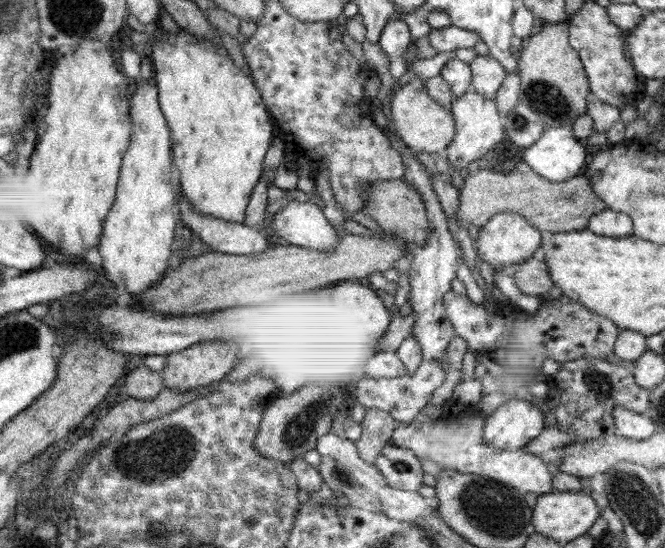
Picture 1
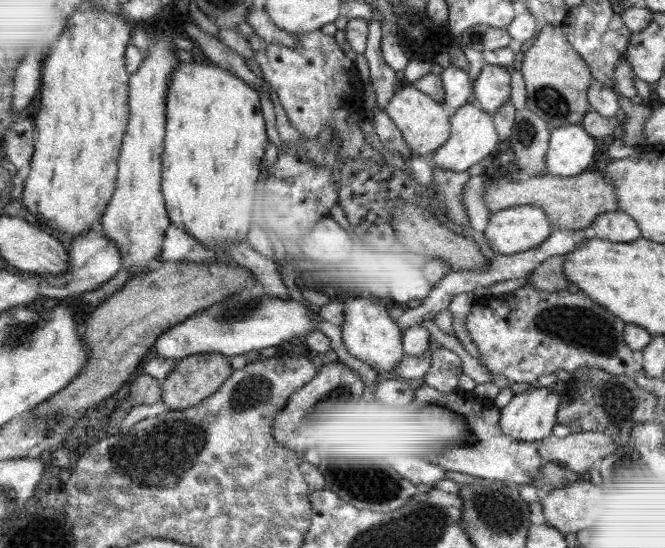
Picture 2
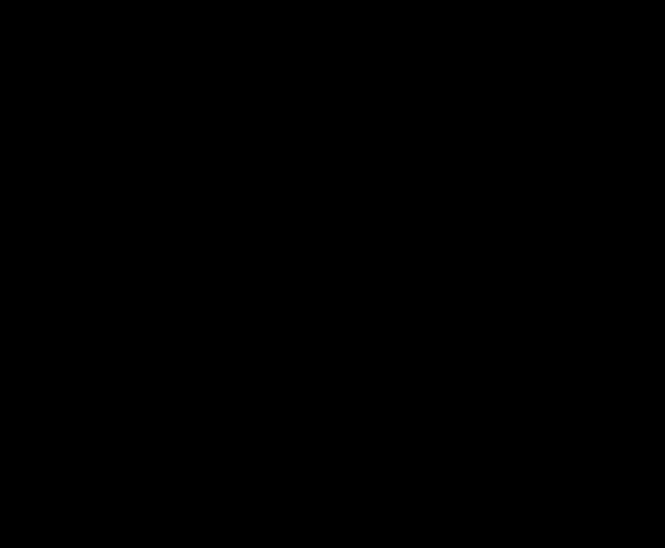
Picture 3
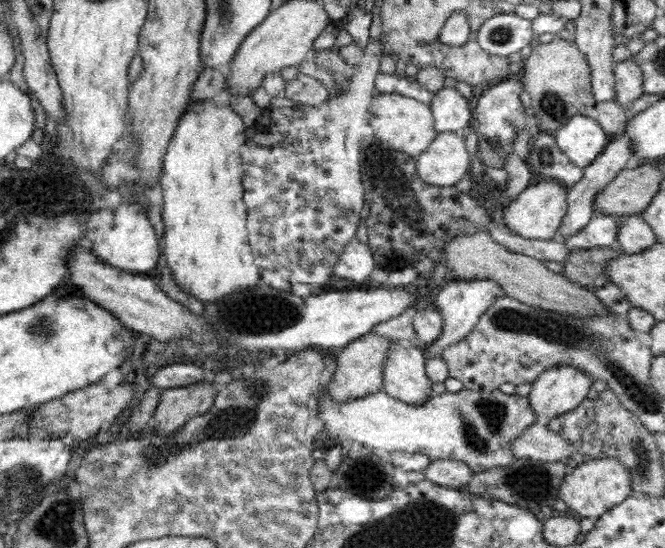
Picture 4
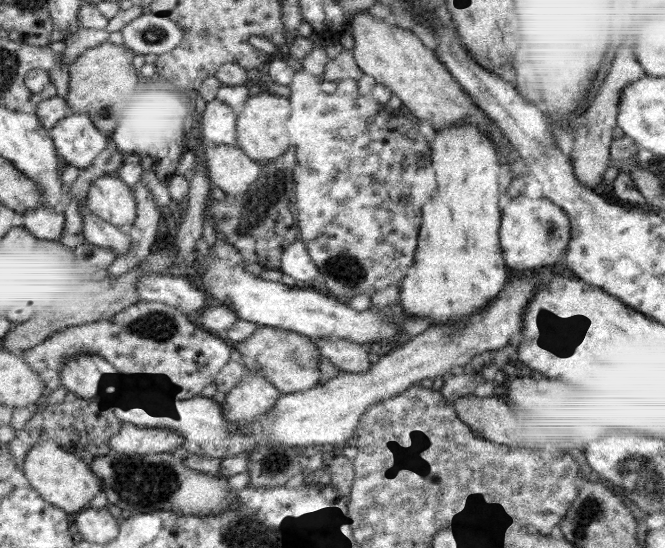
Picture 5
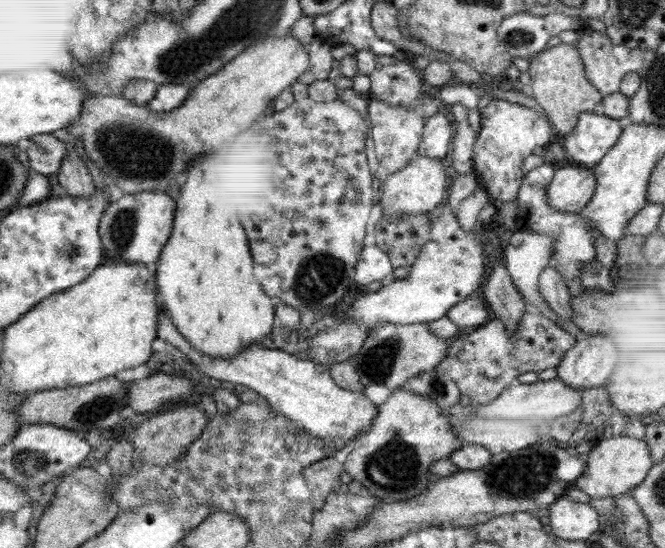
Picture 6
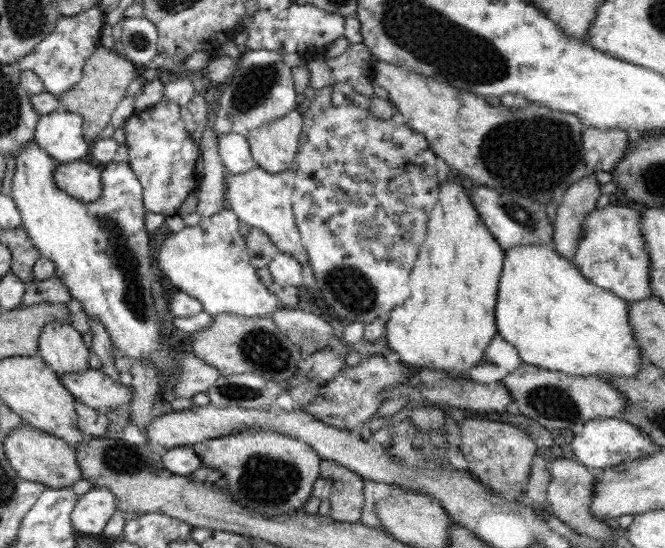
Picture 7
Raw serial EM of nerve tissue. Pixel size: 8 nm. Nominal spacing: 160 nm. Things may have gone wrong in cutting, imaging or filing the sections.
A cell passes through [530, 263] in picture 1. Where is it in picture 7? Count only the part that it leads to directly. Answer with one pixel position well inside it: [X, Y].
[23, 255]

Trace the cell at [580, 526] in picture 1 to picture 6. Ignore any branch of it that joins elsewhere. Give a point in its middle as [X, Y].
[616, 465]

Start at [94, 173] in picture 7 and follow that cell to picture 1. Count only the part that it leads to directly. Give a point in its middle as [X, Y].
[509, 239]

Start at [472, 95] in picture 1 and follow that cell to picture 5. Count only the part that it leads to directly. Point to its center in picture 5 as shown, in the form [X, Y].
[228, 168]

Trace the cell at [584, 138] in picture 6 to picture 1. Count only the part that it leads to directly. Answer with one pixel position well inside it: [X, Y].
[554, 156]

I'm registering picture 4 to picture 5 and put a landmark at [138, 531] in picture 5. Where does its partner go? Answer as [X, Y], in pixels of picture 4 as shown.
[526, 531]

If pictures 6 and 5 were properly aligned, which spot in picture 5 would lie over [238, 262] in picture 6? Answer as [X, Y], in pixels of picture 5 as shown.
[426, 262]

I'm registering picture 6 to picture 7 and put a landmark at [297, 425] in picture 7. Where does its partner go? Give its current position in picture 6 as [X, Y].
[367, 425]

